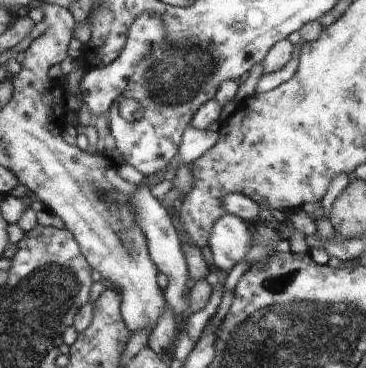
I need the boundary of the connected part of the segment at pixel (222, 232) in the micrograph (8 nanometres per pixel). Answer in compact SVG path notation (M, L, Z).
M224 214L212 225L211 235L209 236L208 247L211 249L215 266L222 273L222 282L229 273L229 270L248 254L251 247L251 234L245 222L237 216Z

